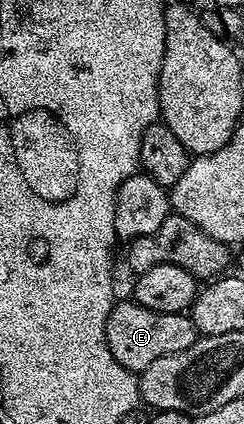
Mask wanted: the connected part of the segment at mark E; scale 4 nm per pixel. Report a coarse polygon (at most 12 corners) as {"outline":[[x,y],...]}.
{"outline":[[119,300],[108,347],[134,375],[199,336],[186,313]]}

